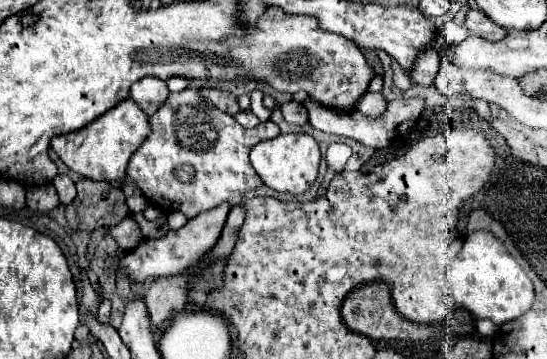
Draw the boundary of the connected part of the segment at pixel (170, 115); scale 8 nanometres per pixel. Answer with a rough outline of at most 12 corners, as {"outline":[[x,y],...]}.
{"outline":[[170,93],[132,155],[162,213],[234,207],[262,181],[248,153],[280,133]]}

